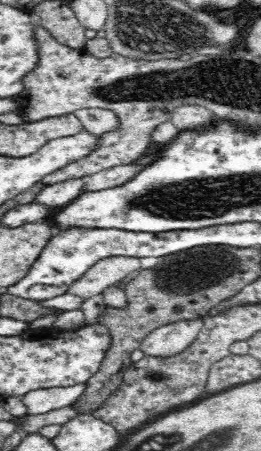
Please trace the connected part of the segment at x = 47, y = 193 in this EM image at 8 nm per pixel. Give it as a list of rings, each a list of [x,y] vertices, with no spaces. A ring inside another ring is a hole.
[[[79,178],[44,186],[35,196],[34,202],[44,205],[50,211],[58,211],[84,192],[83,181],[83,178]]]

